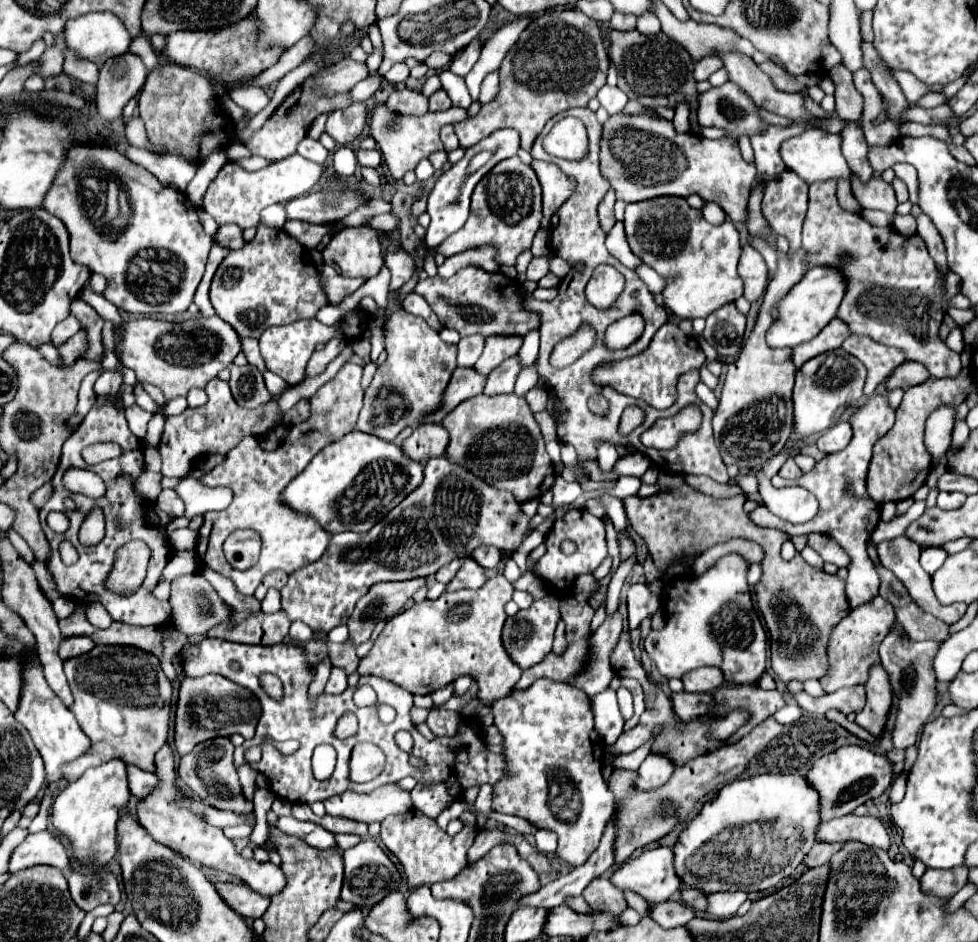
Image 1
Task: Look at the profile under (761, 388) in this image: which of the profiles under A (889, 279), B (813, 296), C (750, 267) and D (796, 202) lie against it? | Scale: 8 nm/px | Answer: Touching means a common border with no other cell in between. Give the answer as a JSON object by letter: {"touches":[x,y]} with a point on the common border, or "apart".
{"A":{"touches":[801,260]},"B":{"touches":[774,317]},"C":{"touches":[766,287]},"D":{"touches":[794,255]}}

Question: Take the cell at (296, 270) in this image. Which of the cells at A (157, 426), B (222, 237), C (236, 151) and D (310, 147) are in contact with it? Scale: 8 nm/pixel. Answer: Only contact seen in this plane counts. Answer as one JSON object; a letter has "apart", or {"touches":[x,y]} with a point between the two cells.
{"A":"apart","B":{"touches":[238,248]},"C":"apart","D":"apart"}

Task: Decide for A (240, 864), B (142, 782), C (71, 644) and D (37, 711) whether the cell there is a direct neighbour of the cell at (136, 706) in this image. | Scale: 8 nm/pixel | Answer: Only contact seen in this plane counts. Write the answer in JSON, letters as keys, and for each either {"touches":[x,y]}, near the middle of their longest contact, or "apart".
{"A":{"touches":[154,756]},"B":{"touches":[138,766]},"C":{"touches":[81,654]},"D":{"touches":[84,734]}}

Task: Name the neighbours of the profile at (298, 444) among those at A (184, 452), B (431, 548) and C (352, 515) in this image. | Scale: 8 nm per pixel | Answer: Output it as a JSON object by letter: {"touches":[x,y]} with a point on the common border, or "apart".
{"A":{"touches":[238,443]},"B":{"touches":[314,561]},"C":{"touches":[296,476]}}

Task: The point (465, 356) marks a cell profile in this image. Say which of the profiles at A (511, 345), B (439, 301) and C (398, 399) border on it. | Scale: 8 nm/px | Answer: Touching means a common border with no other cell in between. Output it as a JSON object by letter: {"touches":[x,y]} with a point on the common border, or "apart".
{"A":{"touches":[481,354]},"B":{"touches":[475,334]},"C":{"touches":[456,356]}}

